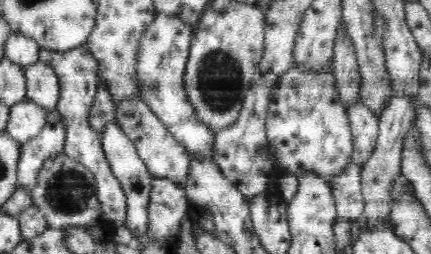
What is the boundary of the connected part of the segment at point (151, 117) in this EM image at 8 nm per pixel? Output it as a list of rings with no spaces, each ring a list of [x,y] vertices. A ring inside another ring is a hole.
[[[136,97],[124,99],[116,107],[115,116],[115,121],[135,145],[140,159],[148,168],[148,172],[150,172],[150,176],[154,179],[163,178],[170,180],[184,186],[191,171],[191,155],[179,141],[174,139],[165,123],[148,107],[146,101]]]

